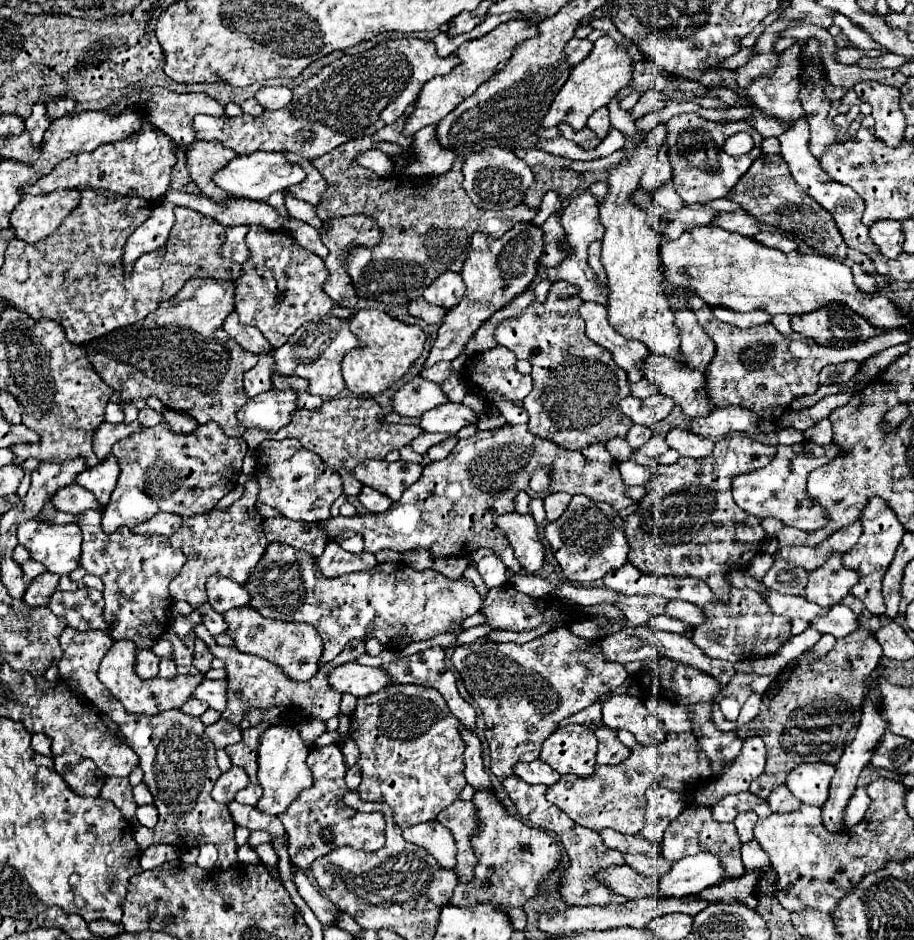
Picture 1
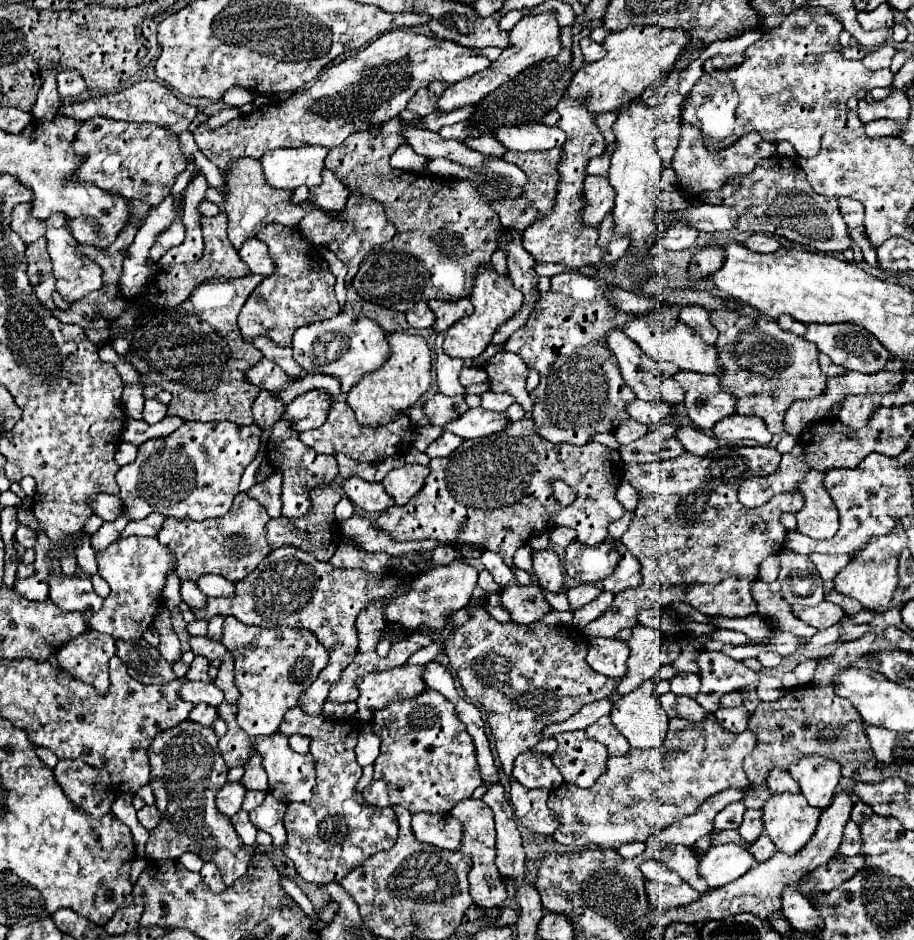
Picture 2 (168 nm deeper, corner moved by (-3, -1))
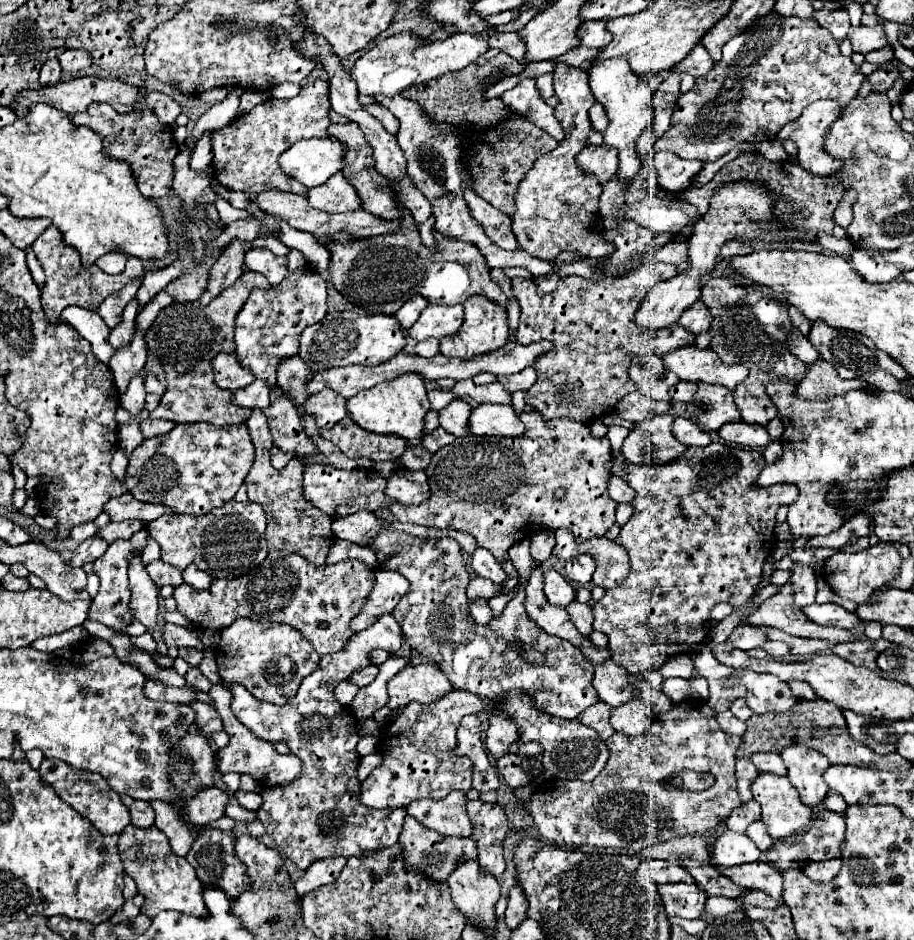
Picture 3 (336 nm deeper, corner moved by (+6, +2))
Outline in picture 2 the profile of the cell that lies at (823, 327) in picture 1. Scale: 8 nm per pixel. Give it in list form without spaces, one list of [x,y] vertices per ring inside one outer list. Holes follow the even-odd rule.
[[[808,325],[808,333],[804,335],[808,341],[812,341],[818,351],[826,353],[836,365],[848,369],[848,371],[860,371],[866,375],[878,373],[884,369],[884,363],[890,361],[888,351],[878,343],[878,339],[874,335],[870,335],[868,331],[864,331],[864,327],[858,325]]]

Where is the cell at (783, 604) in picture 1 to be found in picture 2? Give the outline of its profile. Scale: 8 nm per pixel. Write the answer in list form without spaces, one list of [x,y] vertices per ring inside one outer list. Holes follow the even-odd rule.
[[[822,601],[814,607],[802,607],[802,605],[794,605],[792,607],[794,615],[798,619],[802,619],[806,625],[812,625],[816,629],[828,629],[832,625],[836,625],[846,613],[840,605],[834,605],[830,601]]]

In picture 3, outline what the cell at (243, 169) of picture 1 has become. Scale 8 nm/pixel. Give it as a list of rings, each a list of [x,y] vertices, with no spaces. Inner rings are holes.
[[[337,138],[297,140],[279,156],[283,174],[299,180],[307,188],[323,184],[329,176],[341,170],[345,146]]]

